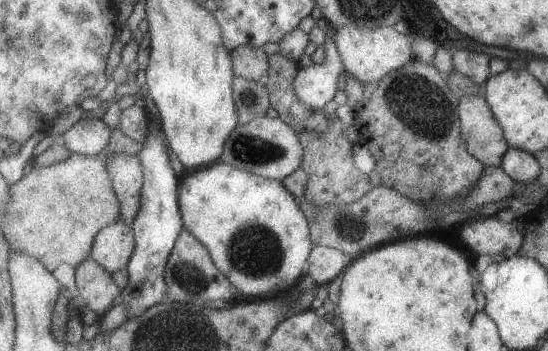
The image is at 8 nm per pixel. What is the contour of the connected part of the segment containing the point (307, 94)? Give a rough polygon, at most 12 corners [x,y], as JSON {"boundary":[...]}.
{"boundary":[[335,38],[325,43],[327,60],[301,67],[297,96],[322,110],[338,93],[346,73]]}

